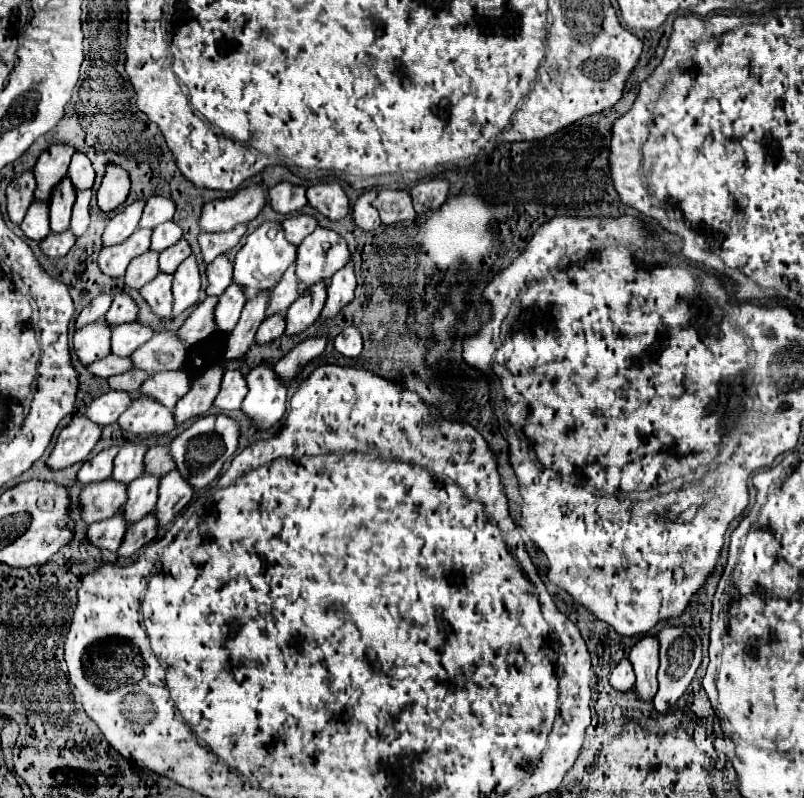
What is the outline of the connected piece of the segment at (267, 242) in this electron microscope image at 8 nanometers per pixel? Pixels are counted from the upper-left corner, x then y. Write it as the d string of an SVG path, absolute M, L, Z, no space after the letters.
M264 221L254 233L250 233L234 259L234 281L238 285L244 285L248 299L256 297L256 293L264 289L272 289L284 275L284 269L288 269L288 265L296 259L296 247L286 239L268 239L270 225L270 221Z

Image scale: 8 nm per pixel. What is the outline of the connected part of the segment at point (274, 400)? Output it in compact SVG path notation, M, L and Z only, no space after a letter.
M256 365L246 381L248 395L242 401L242 409L258 429L268 429L286 411L286 387L276 377L274 365Z

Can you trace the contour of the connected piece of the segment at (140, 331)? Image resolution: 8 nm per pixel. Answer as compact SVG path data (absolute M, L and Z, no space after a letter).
M128 323L128 325L116 325L112 329L112 353L116 355L132 355L140 345L144 345L148 339L154 337L154 329L144 323Z

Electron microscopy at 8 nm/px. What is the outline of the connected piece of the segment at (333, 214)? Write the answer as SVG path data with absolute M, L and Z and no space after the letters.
M318 183L306 191L308 203L330 219L342 219L350 211L346 193L336 183Z

